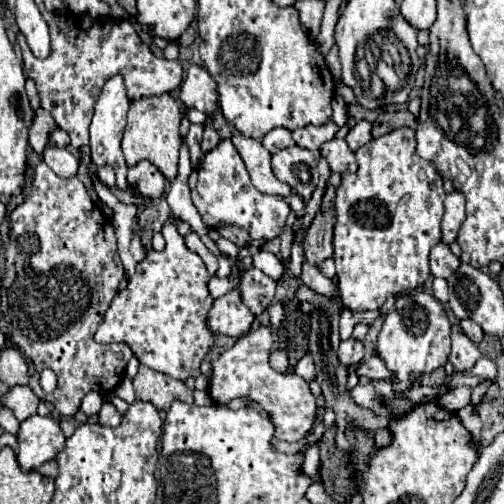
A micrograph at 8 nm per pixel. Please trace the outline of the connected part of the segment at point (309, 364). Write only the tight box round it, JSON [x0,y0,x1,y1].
[295,352,315,382]

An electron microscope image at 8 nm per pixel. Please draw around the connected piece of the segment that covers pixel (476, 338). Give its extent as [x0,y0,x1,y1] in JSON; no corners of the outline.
[459,320,483,344]

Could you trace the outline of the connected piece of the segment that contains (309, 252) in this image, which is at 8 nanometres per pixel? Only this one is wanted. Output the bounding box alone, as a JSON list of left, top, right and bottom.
[303,186,335,264]

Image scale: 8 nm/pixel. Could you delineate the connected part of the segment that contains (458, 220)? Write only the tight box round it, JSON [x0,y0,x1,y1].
[441,192,465,244]

